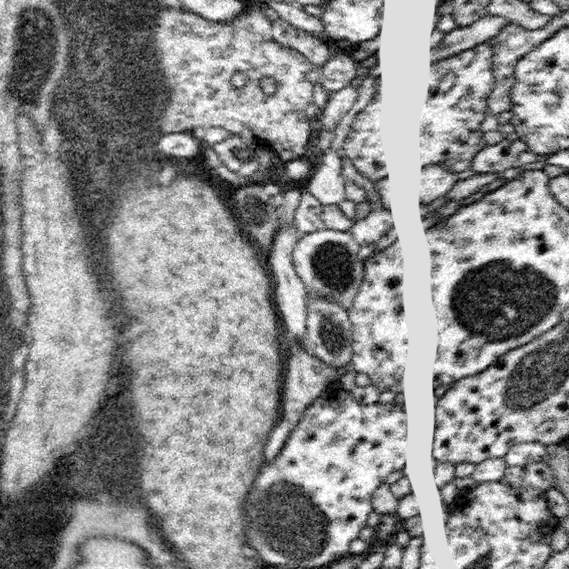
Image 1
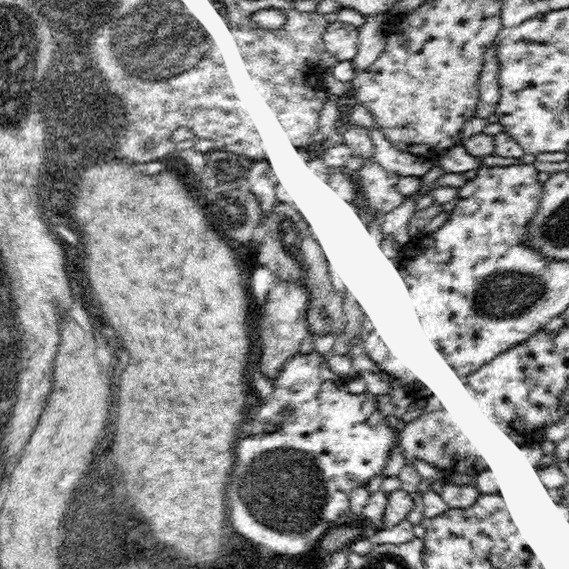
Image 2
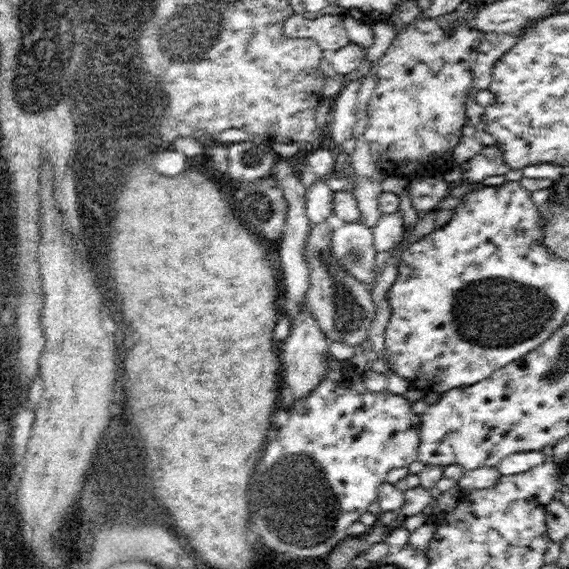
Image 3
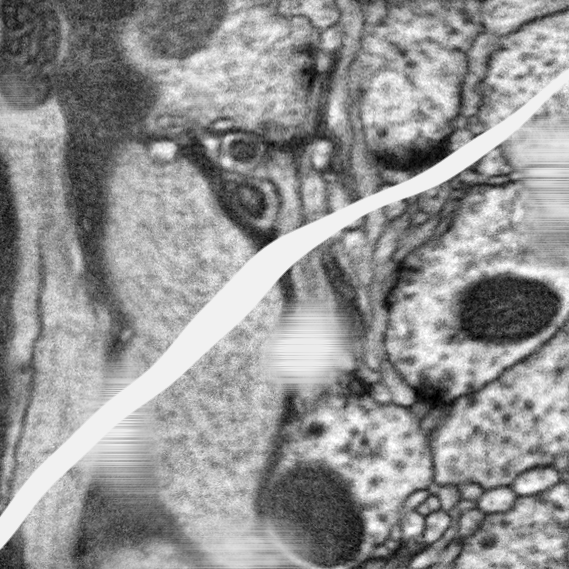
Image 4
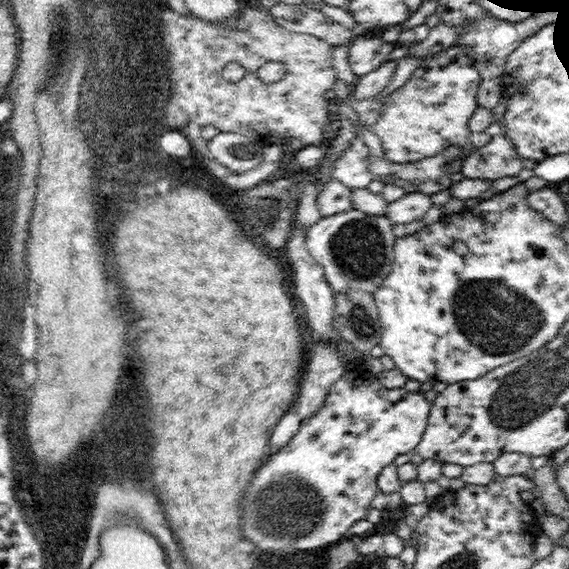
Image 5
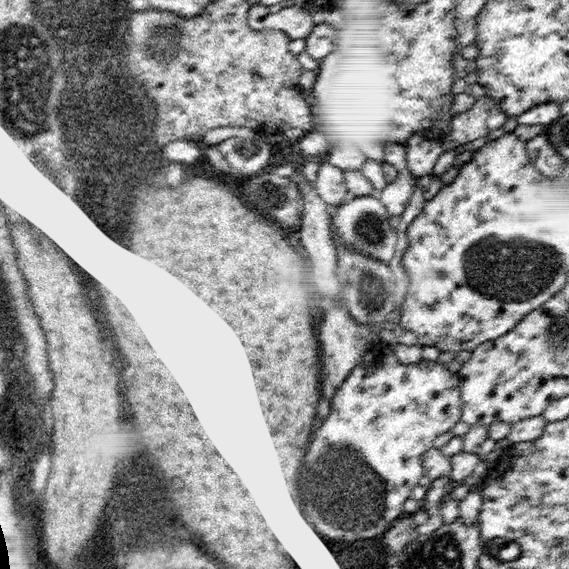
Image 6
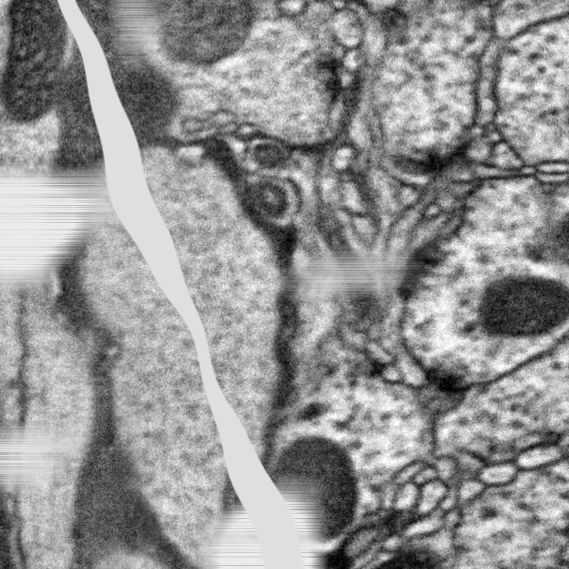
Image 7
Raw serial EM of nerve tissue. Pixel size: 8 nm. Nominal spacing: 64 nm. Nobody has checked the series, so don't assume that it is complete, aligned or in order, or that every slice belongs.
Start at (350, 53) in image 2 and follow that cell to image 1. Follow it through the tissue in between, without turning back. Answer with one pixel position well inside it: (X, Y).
(316, 52)

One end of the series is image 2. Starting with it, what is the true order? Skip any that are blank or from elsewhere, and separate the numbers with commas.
2, 7, 4, 3, 6, 1, 5

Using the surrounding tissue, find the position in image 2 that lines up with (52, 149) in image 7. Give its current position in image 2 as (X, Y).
(38, 162)

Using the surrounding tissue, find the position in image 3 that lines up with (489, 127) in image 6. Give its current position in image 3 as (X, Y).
(496, 173)

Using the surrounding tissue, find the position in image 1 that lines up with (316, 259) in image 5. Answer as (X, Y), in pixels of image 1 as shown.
(296, 276)

